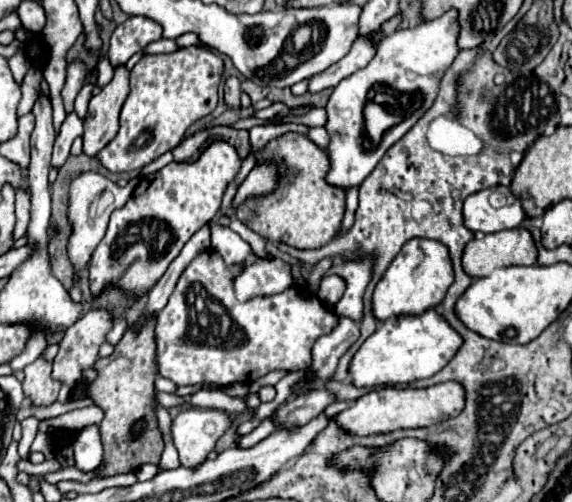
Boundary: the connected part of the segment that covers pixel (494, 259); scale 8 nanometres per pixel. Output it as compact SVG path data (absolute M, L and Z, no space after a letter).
M508 229L472 239L462 257L464 271L478 279L486 277L498 267L508 265L534 265L538 261L538 249L528 229Z

